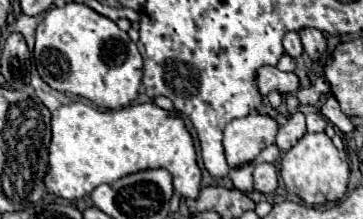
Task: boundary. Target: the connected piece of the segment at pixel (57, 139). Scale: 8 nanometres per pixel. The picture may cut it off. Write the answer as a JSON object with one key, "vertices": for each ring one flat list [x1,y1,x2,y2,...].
{"vertices":[[154,101,130,105,116,111,100,111,84,103,70,103,70,105,62,105,52,113,52,143,48,149,48,173,44,177,44,185,48,193,54,193,64,199,80,199,84,195,90,195,92,189,96,189,102,183,110,185,124,175,146,171,146,169,160,169,160,167,172,173,174,191,178,195,190,199,198,197,202,169,196,161,194,139,180,113,160,109]]}

